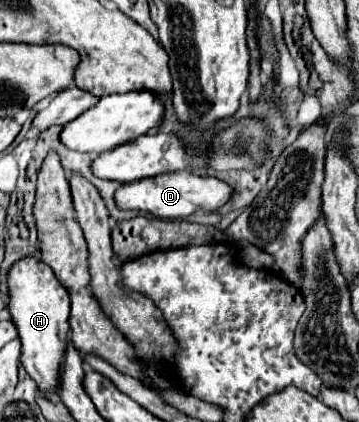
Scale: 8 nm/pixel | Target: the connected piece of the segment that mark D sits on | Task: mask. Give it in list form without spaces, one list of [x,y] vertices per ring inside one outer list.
[[[182,170],[182,172],[160,174],[154,178],[144,178],[138,182],[122,184],[116,190],[114,200],[120,210],[150,212],[152,216],[158,216],[158,218],[182,218],[182,216],[190,216],[198,208],[212,212],[218,206],[226,204],[230,196],[232,196],[232,188],[226,182],[216,180],[216,178],[202,178],[188,170]]]

